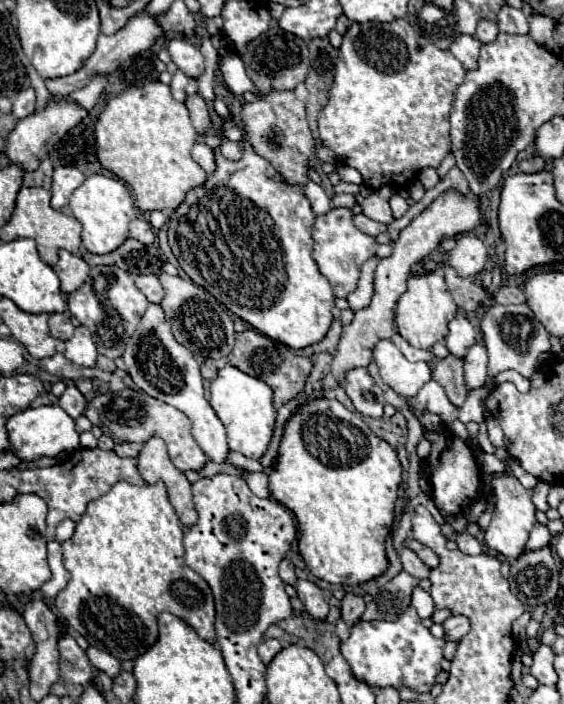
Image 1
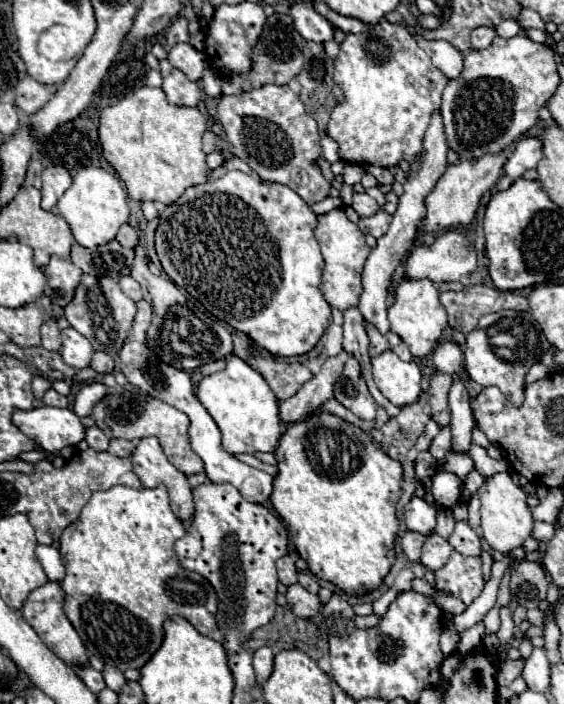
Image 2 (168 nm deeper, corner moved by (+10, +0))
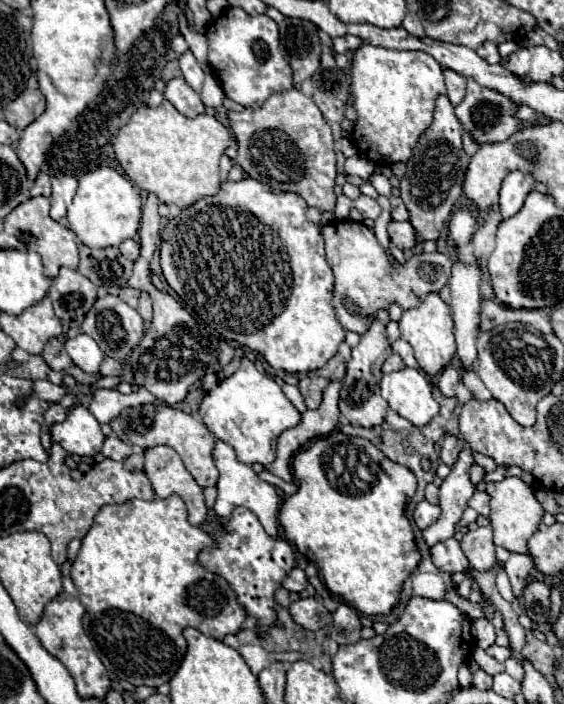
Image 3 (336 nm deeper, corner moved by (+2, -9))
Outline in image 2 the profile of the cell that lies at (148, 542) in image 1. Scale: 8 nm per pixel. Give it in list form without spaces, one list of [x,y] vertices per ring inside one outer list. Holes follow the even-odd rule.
[[[118,485],[118,487],[112,487],[112,489],[108,489],[108,491],[96,491],[96,493],[90,497],[90,501],[86,503],[86,507],[82,509],[80,517],[64,529],[64,533],[62,533],[62,537],[60,537],[60,555],[62,555],[64,567],[66,567],[66,577],[64,577],[64,581],[60,583],[62,589],[66,591],[66,605],[64,605],[64,609],[66,609],[66,615],[68,615],[70,623],[74,625],[74,629],[78,631],[78,635],[82,637],[82,641],[84,641],[84,645],[86,645],[86,649],[88,649],[90,655],[102,659],[106,665],[118,667],[120,671],[126,671],[126,669],[132,669],[132,667],[134,667],[134,669],[142,669],[142,667],[150,661],[152,653],[156,653],[156,649],[160,649],[160,645],[162,645],[162,623],[164,623],[168,617],[180,615],[180,617],[184,617],[184,619],[188,619],[202,635],[210,635],[210,633],[216,629],[216,609],[218,609],[216,591],[212,589],[212,585],[210,585],[202,575],[198,575],[198,573],[194,573],[194,571],[182,569],[182,567],[180,567],[180,561],[178,561],[178,557],[176,557],[176,553],[174,553],[174,543],[176,543],[176,539],[184,537],[184,533],[186,533],[186,529],[184,529],[182,521],[180,521],[178,517],[174,517],[172,509],[170,509],[168,491],[166,491],[164,485],[154,487],[154,489],[148,489],[148,487],[132,489],[132,487]]]

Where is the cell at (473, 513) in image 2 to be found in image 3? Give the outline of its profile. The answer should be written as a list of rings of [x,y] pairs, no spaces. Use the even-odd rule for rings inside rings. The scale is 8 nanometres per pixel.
[[[476,492],[476,494],[470,498],[468,506],[474,508],[478,514],[488,516],[488,514],[490,514],[490,504],[488,504],[488,502],[490,502],[490,498],[488,498],[486,492]]]

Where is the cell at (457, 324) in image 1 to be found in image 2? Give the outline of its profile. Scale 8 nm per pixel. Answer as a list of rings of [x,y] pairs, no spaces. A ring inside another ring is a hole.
[[[444,341],[434,349],[432,361],[434,361],[436,371],[446,373],[446,375],[456,375],[462,369],[464,355],[462,355],[460,345],[456,345],[454,341]]]

